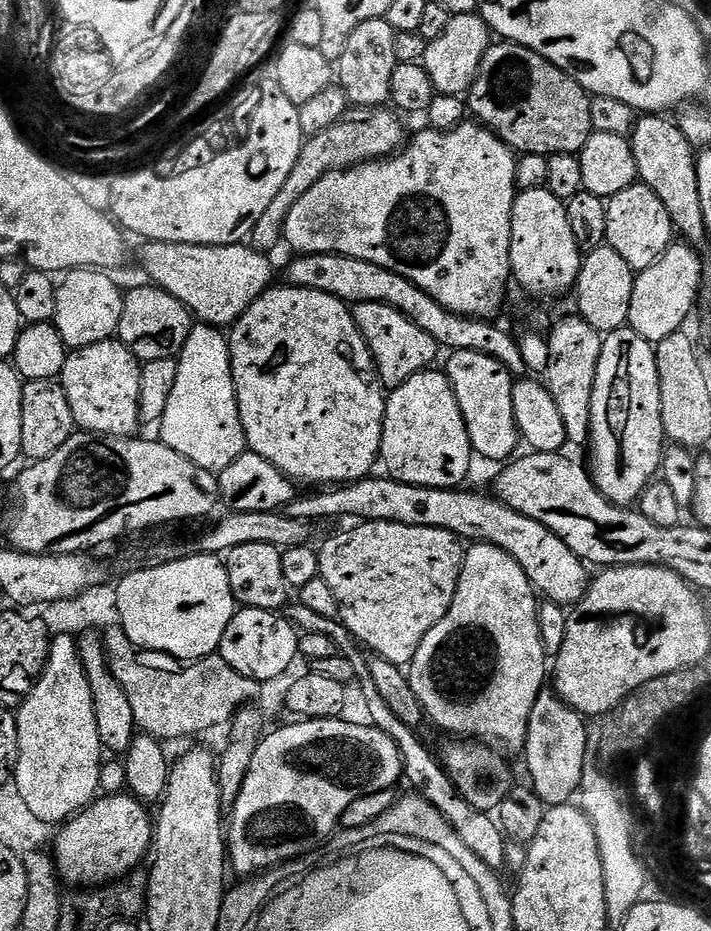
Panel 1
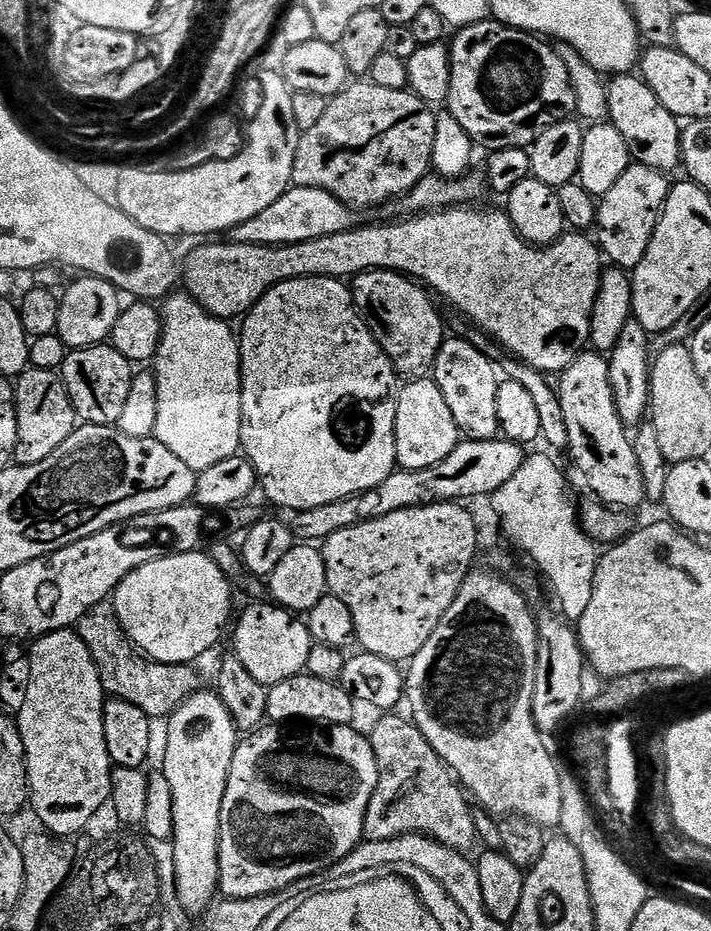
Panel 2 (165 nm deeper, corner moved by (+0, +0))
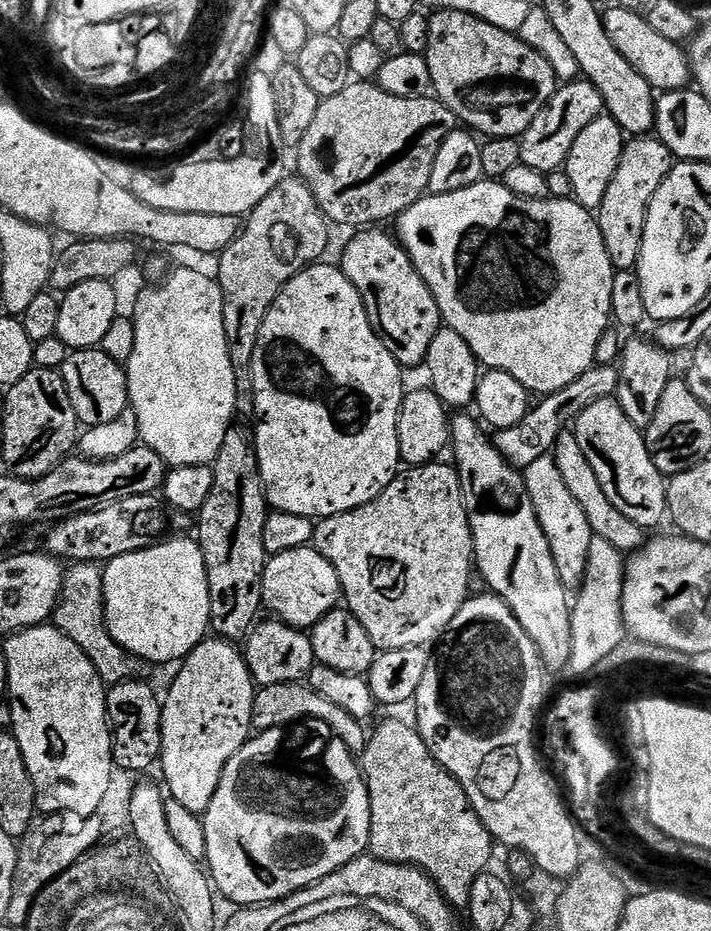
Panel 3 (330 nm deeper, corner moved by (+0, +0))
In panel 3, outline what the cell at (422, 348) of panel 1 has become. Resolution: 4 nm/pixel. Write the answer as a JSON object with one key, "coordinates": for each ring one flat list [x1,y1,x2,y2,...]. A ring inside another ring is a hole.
{"coordinates":[[369,226,357,231,353,235,356,237,345,246,344,257,338,260,338,267,346,274,346,278,350,278,354,290,358,290,366,306,370,326,374,326,378,338,382,338,386,350,390,350,390,354,394,354,397,362,408,369,414,367,415,364,423,365,426,354,430,350,430,342,434,342,434,334,438,334,442,321,438,302,434,294,430,294,430,286,426,286,422,274,418,274,414,262,408,257,408,251,391,231,388,233,383,232,384,230,380,226]]}

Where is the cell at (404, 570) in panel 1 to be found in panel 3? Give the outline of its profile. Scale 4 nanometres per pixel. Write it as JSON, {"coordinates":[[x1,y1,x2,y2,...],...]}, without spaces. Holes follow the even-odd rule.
{"coordinates":[[433,462,409,467,408,473,405,471,403,474,397,475,396,480,390,482,390,486,386,486,386,490,382,490,382,494,378,498,366,502,366,506,358,506,354,510,343,512,337,516,328,516,316,524,314,547,334,566,340,579,340,591,347,611,352,612,354,618,358,618,358,622,362,622,362,626,366,626,366,634,370,634,370,642,374,642,374,646,380,652,406,650,410,646,432,646,432,643,435,645,447,632,450,622,454,622,454,614,458,614,458,610,470,595,468,583,471,582,472,576,474,580,472,527,468,521,468,511,464,505,460,475,456,473,456,469,451,463,440,463]]}

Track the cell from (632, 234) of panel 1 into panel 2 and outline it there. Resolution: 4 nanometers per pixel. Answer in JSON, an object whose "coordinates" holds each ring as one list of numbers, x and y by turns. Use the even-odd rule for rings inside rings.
{"coordinates":[[634,162,626,174,618,178,617,184,599,197,594,236,609,265,631,270,638,266,638,262,642,262,642,258,646,258,650,238,654,238,654,230,666,206,669,187,670,180,665,173]]}

